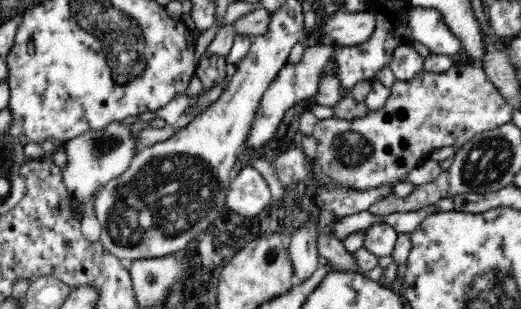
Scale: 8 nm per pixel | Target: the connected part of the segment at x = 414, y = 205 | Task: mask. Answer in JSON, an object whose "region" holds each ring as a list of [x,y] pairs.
{"region":[[[441,171],[437,180],[415,187],[413,192],[403,199],[388,198],[373,204],[369,211],[373,214],[416,214],[418,210],[437,204],[443,198],[450,198],[448,171]]]}

